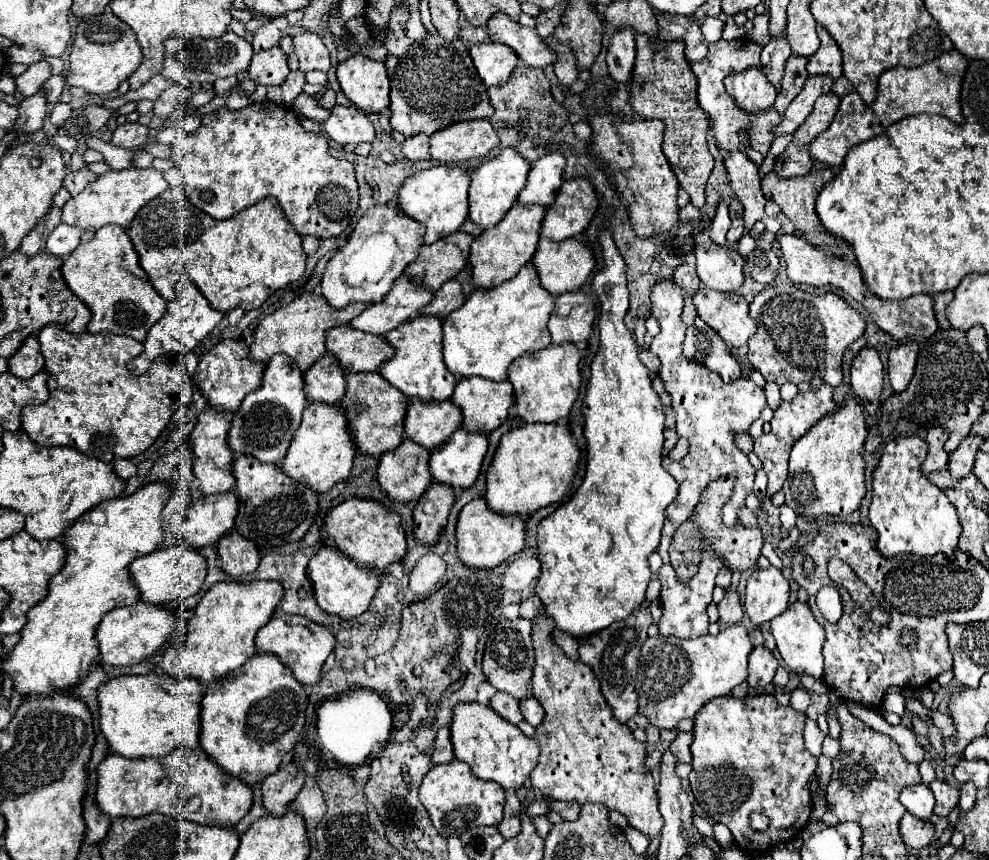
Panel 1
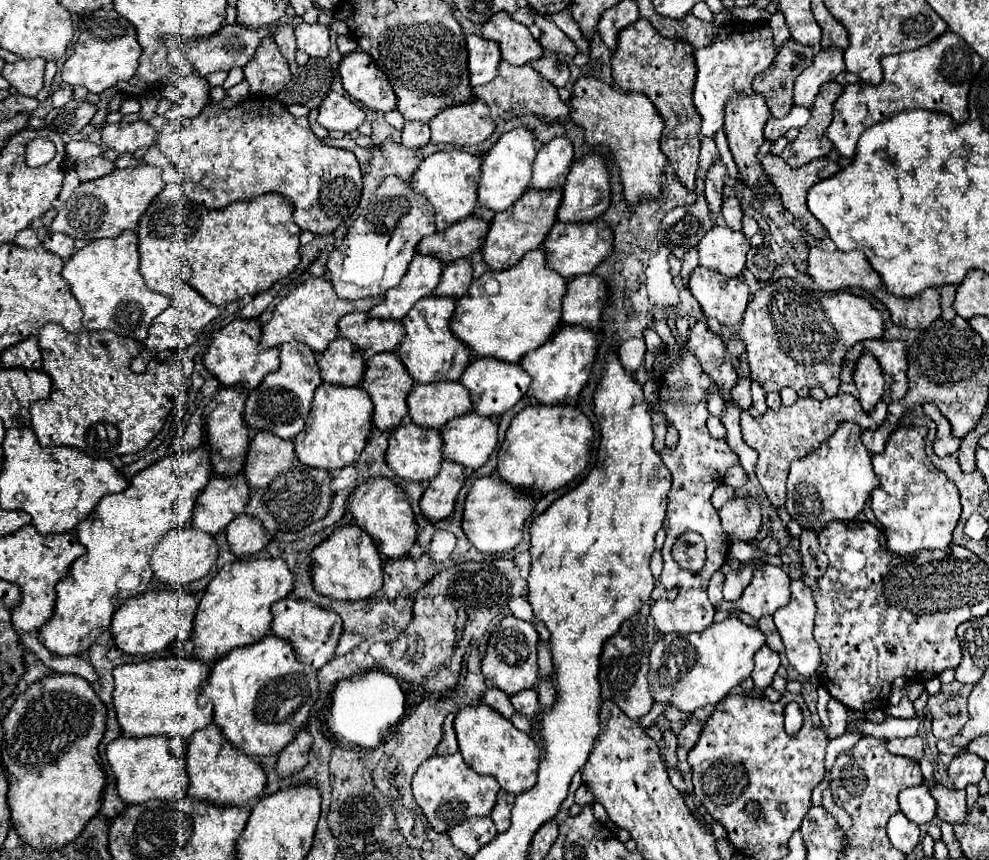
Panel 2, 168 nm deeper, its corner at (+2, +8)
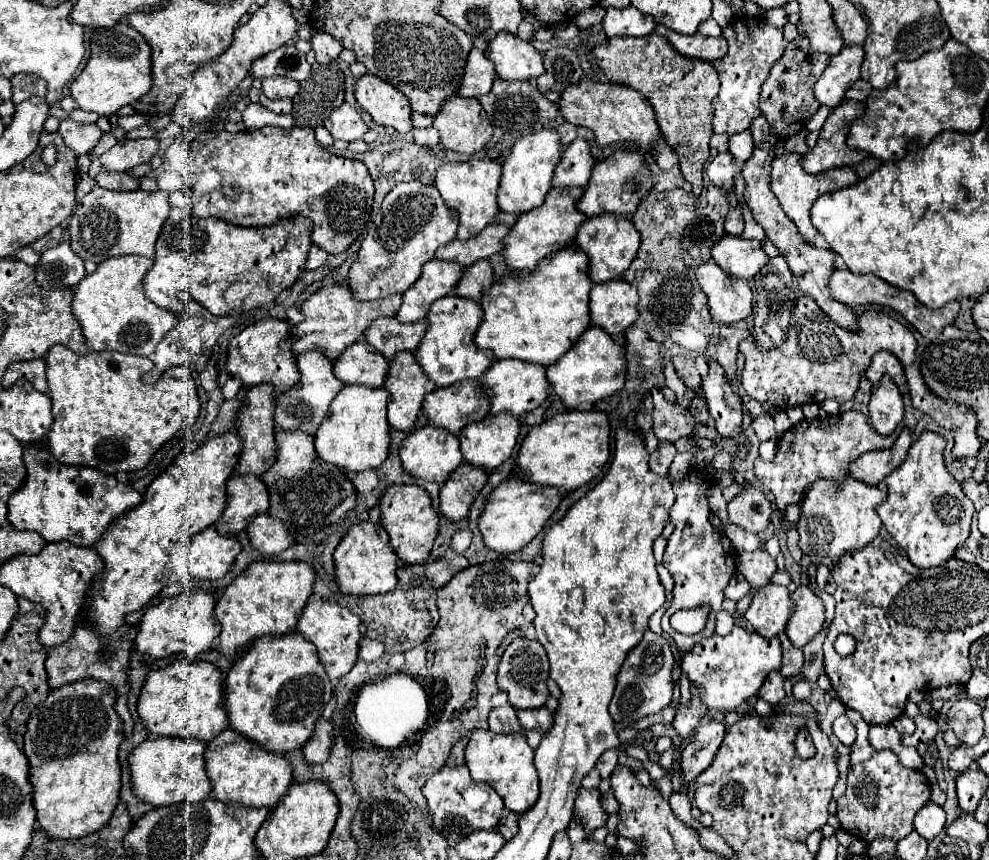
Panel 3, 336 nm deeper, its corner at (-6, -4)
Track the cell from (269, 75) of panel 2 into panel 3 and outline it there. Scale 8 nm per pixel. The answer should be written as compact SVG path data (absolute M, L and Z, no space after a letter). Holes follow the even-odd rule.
M273 76L273 78L265 78L263 80L263 94L271 100L279 100L279 98L293 98L299 92L299 84L293 80L285 80L283 76Z

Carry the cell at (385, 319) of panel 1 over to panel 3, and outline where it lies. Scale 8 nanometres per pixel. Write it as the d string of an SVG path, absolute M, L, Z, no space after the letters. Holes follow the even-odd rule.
M429 260L417 282L407 288L403 294L403 304L397 312L397 320L403 322L417 322L427 316L431 304L447 294L451 294L457 286L457 282L463 276L461 264L451 264L447 260Z

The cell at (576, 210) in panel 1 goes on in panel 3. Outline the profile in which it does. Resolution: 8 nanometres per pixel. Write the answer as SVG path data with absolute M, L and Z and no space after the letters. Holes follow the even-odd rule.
M619 148L611 156L607 156L605 160L595 164L591 180L585 188L585 194L577 202L577 208L587 218L593 218L593 216L599 216L599 214L605 214L605 212L631 218L633 212L637 210L639 202L649 194L651 188L653 188L653 178L651 178L651 170L645 162L645 156L635 152L635 150Z

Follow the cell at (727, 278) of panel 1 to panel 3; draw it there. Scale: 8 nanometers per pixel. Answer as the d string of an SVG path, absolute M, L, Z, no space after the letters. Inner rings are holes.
M725 234L713 246L711 256L725 272L741 280L751 280L769 262L769 256L765 254L761 242L731 234Z

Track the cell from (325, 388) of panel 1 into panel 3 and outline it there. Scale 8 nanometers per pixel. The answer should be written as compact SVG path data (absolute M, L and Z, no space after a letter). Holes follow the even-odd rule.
M357 340L335 360L335 374L345 384L381 388L389 372L389 360L375 352L367 340Z

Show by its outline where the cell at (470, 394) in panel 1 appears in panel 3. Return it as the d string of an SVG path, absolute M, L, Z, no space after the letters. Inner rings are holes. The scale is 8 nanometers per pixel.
M495 360L493 366L481 376L481 382L487 388L487 396L491 400L491 414L497 412L511 412L513 416L523 418L537 406L541 406L547 398L549 390L549 380L545 376L545 366L537 366L533 362L523 362L523 360Z

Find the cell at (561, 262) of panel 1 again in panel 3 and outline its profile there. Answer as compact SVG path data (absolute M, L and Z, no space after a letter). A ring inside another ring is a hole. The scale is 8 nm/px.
M601 214L589 218L577 232L577 246L589 256L589 276L593 282L607 282L621 278L629 264L635 260L637 250L641 246L641 234L635 224L625 216Z

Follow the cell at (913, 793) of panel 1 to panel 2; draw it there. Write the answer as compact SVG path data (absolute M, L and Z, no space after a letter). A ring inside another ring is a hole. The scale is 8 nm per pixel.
M925 784L903 788L899 792L899 804L901 804L901 812L915 824L927 824L937 810L935 800Z

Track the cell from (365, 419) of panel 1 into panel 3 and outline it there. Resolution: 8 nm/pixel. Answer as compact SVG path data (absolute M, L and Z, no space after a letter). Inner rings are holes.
M399 352L391 360L385 388L393 396L387 406L389 424L397 430L411 430L421 412L425 394L433 392L435 384L425 376L413 352Z

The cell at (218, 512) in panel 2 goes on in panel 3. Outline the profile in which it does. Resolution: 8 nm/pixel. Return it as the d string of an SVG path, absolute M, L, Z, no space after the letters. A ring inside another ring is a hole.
M235 474L227 482L227 506L217 520L217 530L225 536L237 536L249 522L265 514L269 508L269 492L259 476Z

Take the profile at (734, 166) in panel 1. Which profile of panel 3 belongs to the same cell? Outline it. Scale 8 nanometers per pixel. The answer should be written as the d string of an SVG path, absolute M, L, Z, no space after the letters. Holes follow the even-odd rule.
M745 130L741 134L733 134L729 140L729 152L737 158L737 160L749 160L751 152L753 152L753 138L751 132Z

